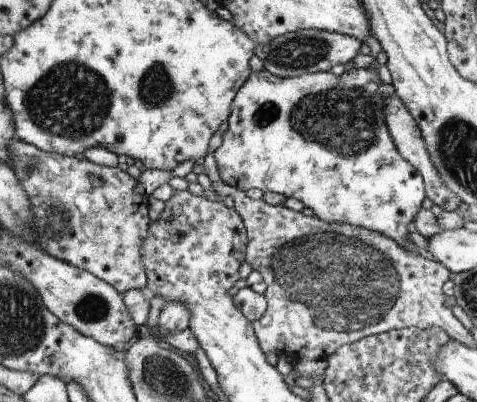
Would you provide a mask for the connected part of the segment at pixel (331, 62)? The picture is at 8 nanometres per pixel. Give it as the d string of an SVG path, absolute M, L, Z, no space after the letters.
M300 29L286 33L271 40L268 44L255 46L255 55L261 60L262 66L273 75L293 77L304 73L330 71L336 64L348 64L359 54L360 42L355 36L330 32L326 29Z

